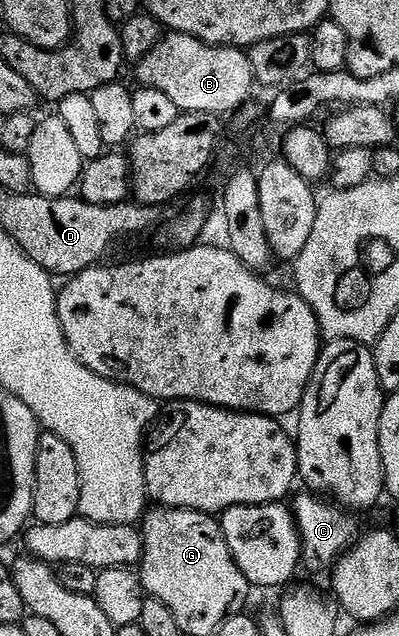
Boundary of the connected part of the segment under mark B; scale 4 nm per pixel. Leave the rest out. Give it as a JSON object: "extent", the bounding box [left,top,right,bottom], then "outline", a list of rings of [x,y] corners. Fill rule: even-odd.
{"extent":[134,32,257,114],"outline":[[[168,32],[134,66],[139,76],[140,86],[156,89],[169,98],[179,108],[180,114],[185,113],[223,113],[234,114],[248,104],[251,88],[257,82],[246,52],[239,47],[222,45],[206,45],[184,33]]]}

